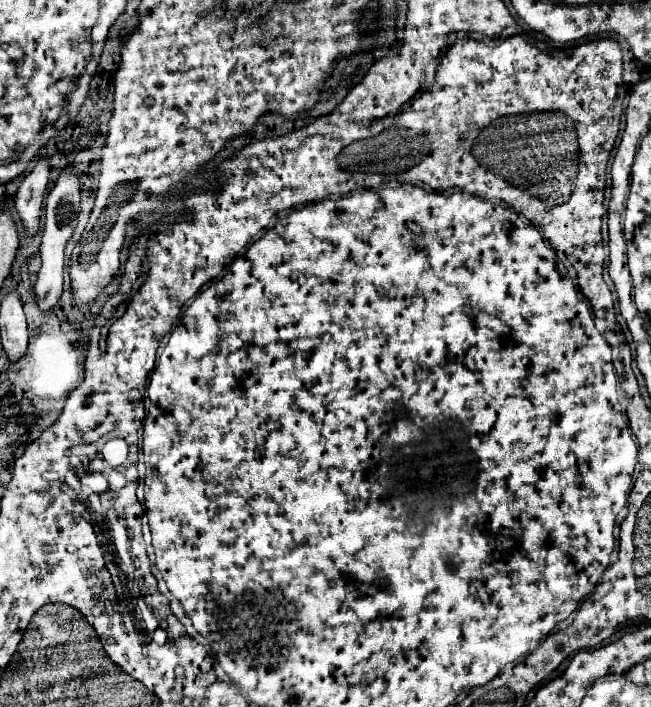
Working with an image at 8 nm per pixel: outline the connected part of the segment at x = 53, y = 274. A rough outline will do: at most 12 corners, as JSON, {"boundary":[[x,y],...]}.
{"boundary":[[63,167],[47,193],[35,297],[53,309],[65,245],[77,227],[81,183]]}

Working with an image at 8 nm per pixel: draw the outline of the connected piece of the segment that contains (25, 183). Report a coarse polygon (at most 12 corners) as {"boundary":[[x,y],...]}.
{"boundary":[[39,157],[15,195],[25,231],[39,229],[51,157]]}

